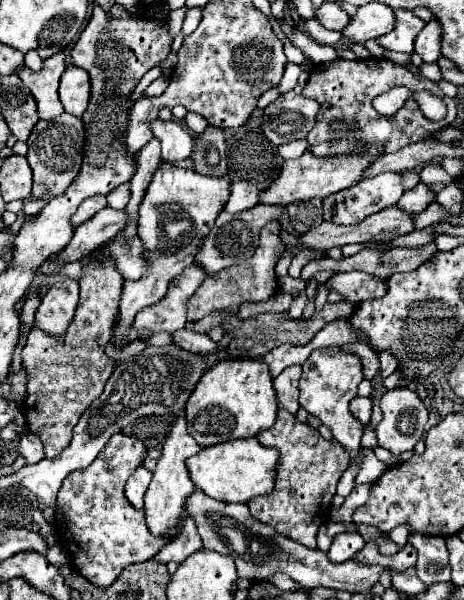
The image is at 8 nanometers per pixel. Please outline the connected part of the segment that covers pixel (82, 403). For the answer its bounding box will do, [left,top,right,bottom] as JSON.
[22,260,124,458]

